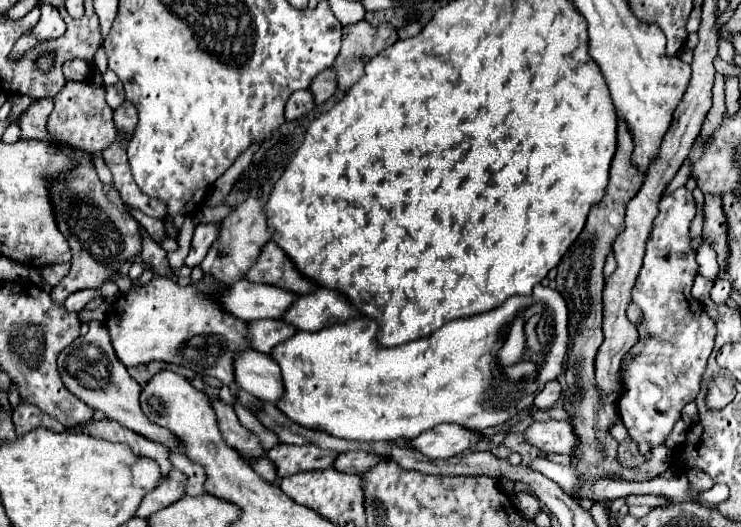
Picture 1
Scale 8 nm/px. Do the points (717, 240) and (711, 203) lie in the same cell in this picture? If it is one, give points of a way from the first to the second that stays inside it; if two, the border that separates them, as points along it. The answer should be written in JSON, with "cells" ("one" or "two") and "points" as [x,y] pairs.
{"cells":"one","points":[[712,222]]}

